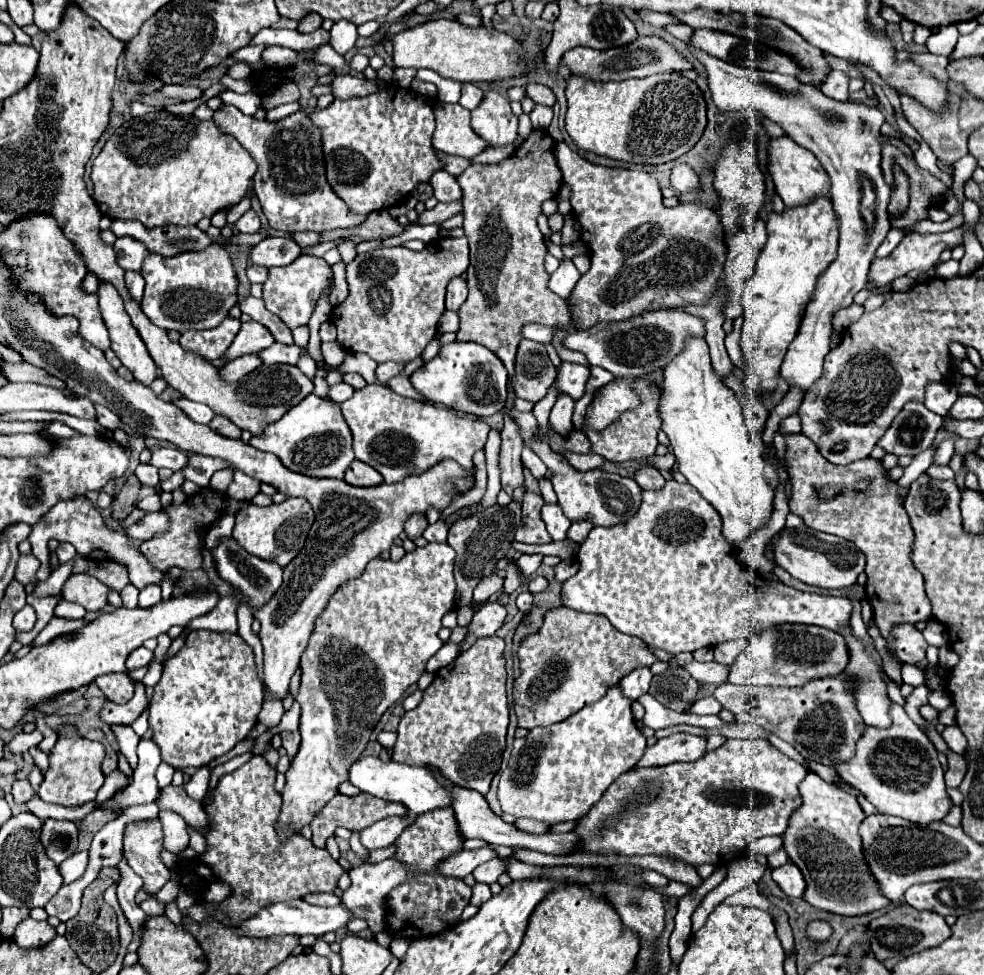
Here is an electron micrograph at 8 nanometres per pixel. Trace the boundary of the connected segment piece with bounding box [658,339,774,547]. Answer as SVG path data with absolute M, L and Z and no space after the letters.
M688 339L688 347L664 369L662 387L664 395L660 399L658 411L662 417L662 429L672 445L672 453L680 463L678 471L720 513L724 539L732 547L740 547L752 535L752 531L768 525L774 499L774 489L764 477L764 459L760 455L760 445L748 433L742 405L734 397L734 391L724 387L714 373L708 355L708 343L704 339Z

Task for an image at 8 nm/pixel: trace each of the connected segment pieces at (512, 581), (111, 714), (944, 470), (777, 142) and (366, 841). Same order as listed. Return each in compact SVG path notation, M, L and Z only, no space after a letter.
M510 563L510 565L506 567L506 579L504 579L504 593L512 593L512 591L516 591L516 589L520 587L520 583L522 583L522 577L520 577L518 569L514 567L514 563Z
M138 681L134 683L134 697L130 699L128 705L118 705L106 700L101 711L102 721L106 723L120 723L120 725L132 725L134 719L146 709L148 699L144 693L144 685Z
M930 465L926 475L932 477L932 479L940 479L940 481L942 479L954 479L954 473L952 473L950 467L938 467L938 465Z
M782 135L782 137L772 137L768 141L768 161L766 161L768 173L774 181L776 193L782 197L782 201L788 207L794 205L804 205L808 201L812 201L818 195L826 195L830 197L828 191L828 175L824 175L824 169L820 169L818 159L802 145L798 145L790 135Z
M400 817L380 819L378 823L374 823L374 825L360 831L360 841L370 851L380 849L380 847L388 847L390 843L394 843L398 839L398 835L410 823L414 823L414 817L410 817L410 819L400 819Z

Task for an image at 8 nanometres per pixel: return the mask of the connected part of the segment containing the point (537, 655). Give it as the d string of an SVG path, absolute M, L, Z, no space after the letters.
M568 607L548 609L542 627L522 639L518 657L520 677L514 681L514 711L518 727L524 729L568 719L582 707L600 701L630 671L658 661L642 639L616 631L608 617L578 613Z

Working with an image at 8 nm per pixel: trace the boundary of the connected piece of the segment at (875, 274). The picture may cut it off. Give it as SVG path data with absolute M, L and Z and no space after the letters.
M958 227L958 229L952 229L952 231L948 231L948 233L938 233L938 235L910 233L910 235L906 235L906 237L900 241L900 245L898 245L888 257L876 259L876 261L872 263L868 277L874 279L878 285L890 285L896 277L902 277L902 275L906 275L906 273L910 273L910 271L920 271L920 281L926 281L926 279L928 279L926 271L940 259L942 249L944 249L944 247L950 247L950 249L952 249L952 247L956 247L956 245L962 245L962 231L964 231L964 229Z

